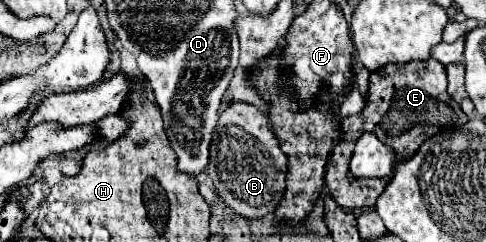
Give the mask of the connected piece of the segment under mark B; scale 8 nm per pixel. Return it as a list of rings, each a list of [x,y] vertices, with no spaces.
[[[224,103],[210,143],[210,163],[206,167],[206,175],[210,177],[226,211],[248,221],[274,213],[286,187],[286,163],[286,155],[280,151],[278,139],[272,133],[266,115],[256,105]]]

